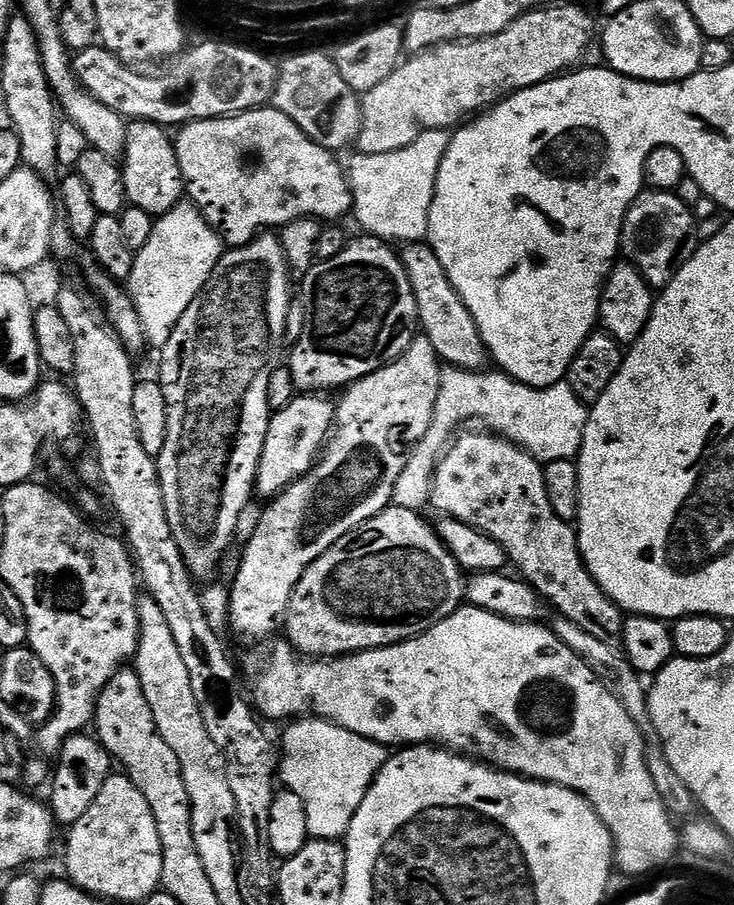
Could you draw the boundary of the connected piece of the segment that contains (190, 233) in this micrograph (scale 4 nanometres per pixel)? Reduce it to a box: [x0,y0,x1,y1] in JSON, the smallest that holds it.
[126,202,225,350]

